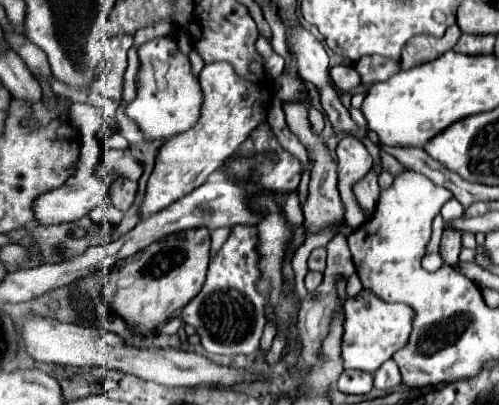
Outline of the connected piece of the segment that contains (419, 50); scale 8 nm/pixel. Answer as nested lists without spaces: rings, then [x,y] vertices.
[[[453,24],[445,32],[445,36],[441,36],[441,38],[433,38],[433,36],[415,36],[415,38],[411,38],[403,46],[401,68],[409,70],[413,66],[419,66],[419,64],[435,60],[437,56],[451,50],[455,46],[455,42],[459,40],[459,36],[461,36],[461,30],[459,30],[457,24]]]

